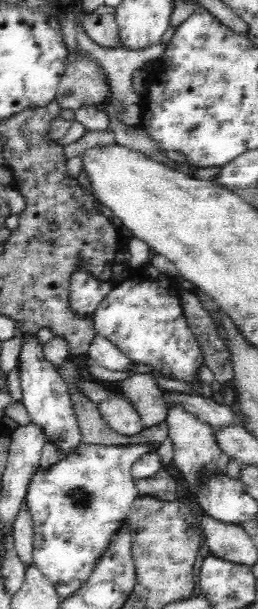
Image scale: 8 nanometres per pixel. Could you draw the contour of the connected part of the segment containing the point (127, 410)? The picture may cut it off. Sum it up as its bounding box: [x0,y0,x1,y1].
[100,395,144,436]

